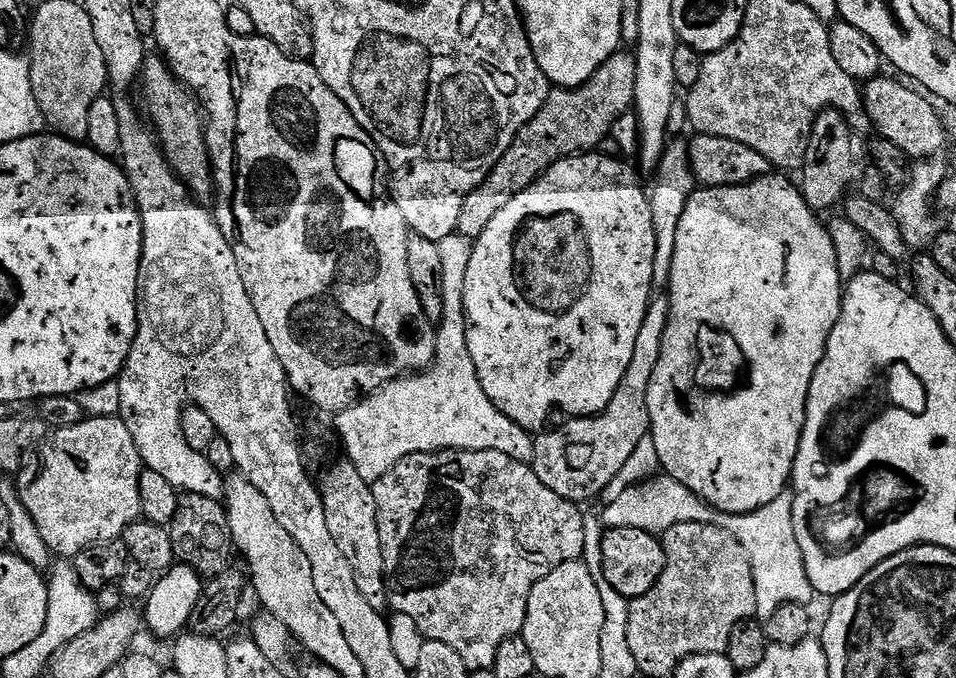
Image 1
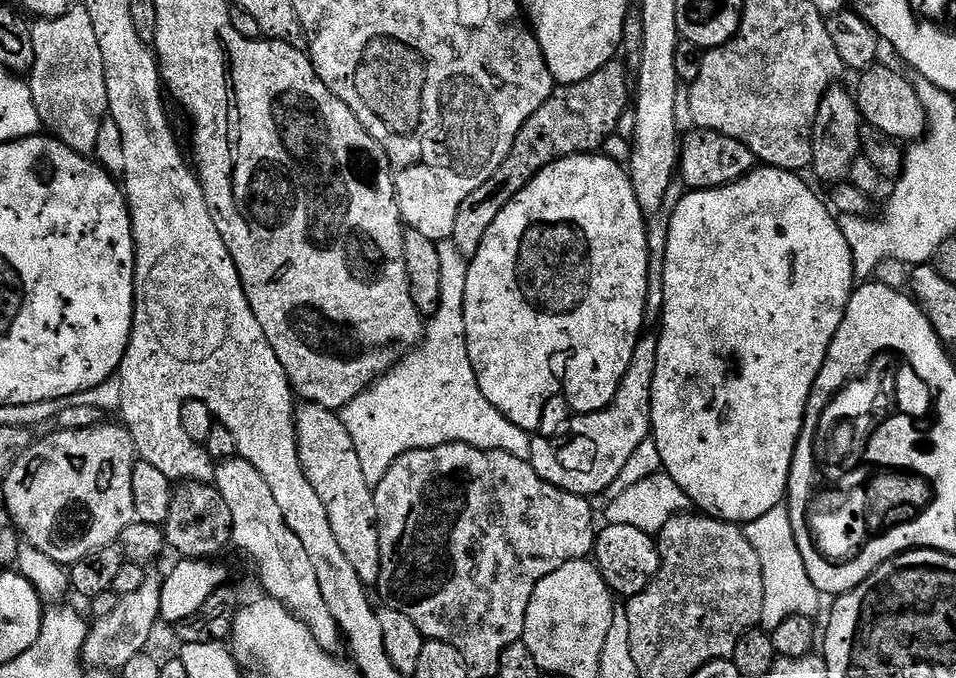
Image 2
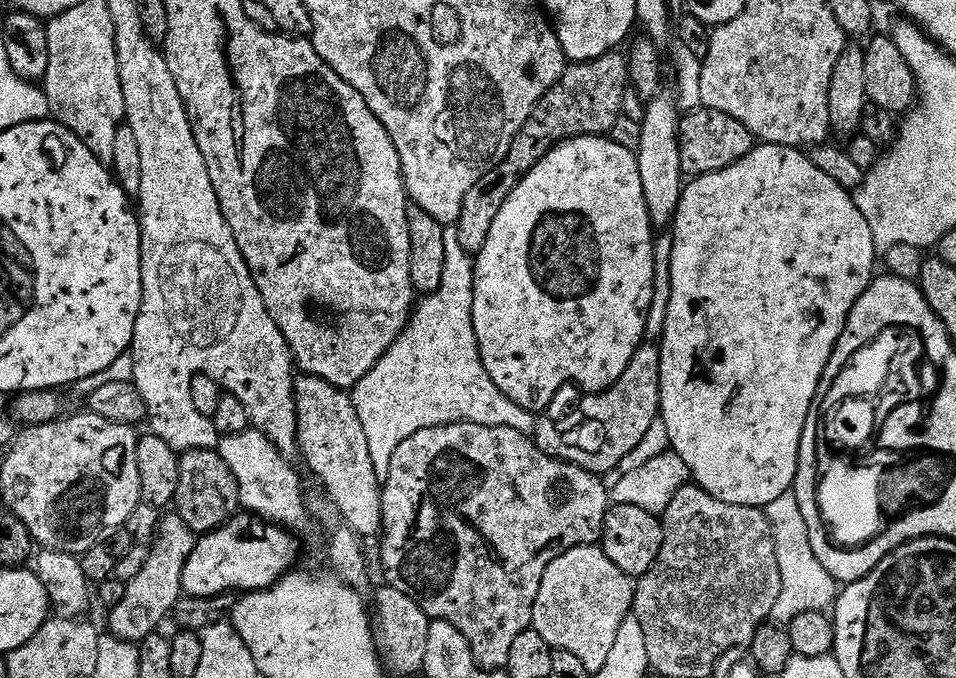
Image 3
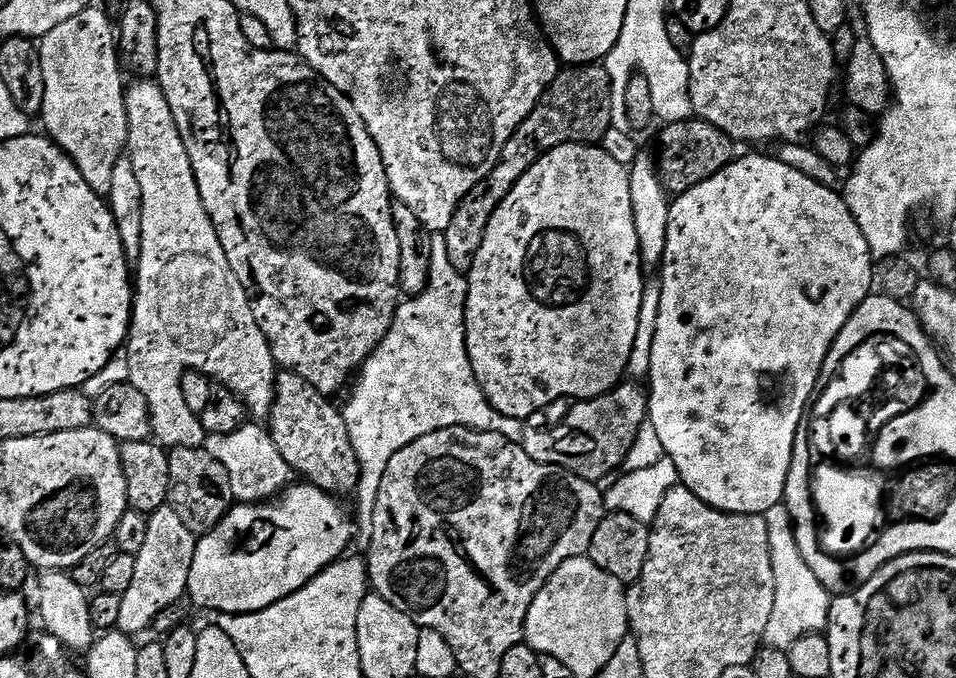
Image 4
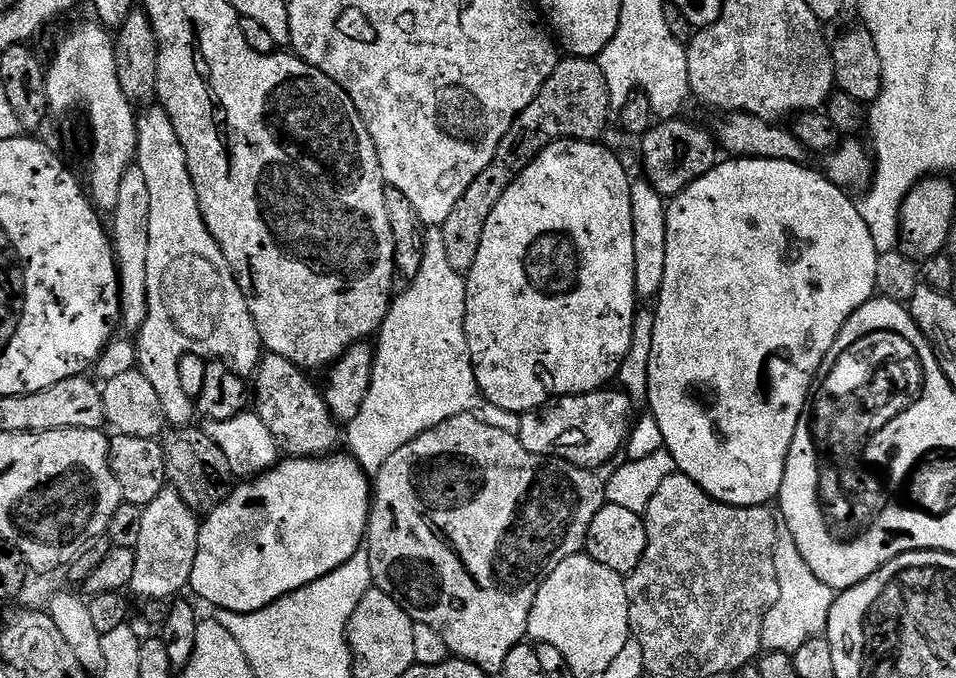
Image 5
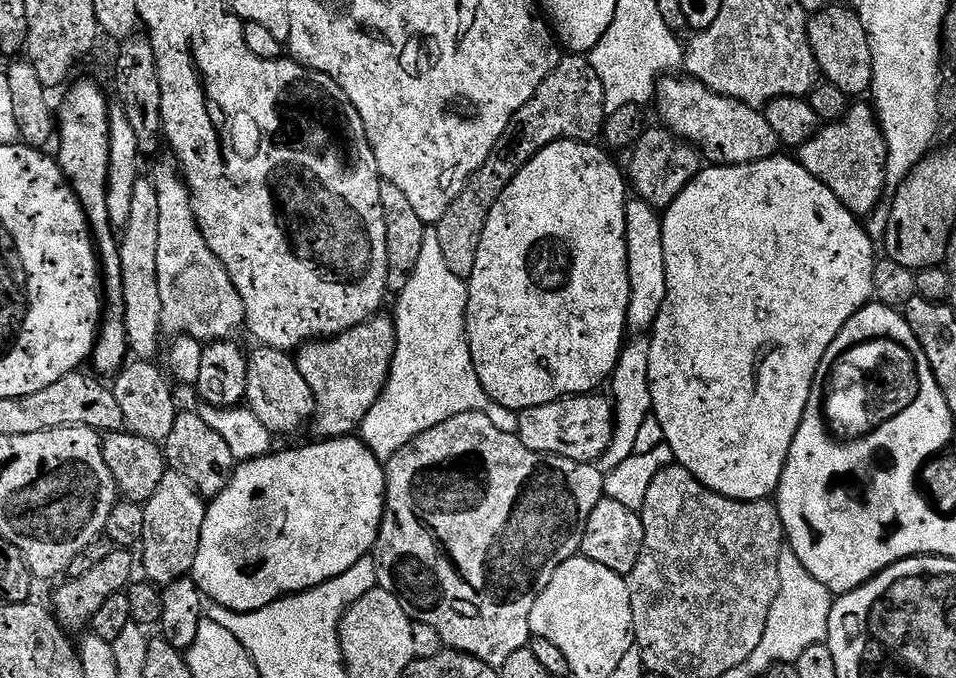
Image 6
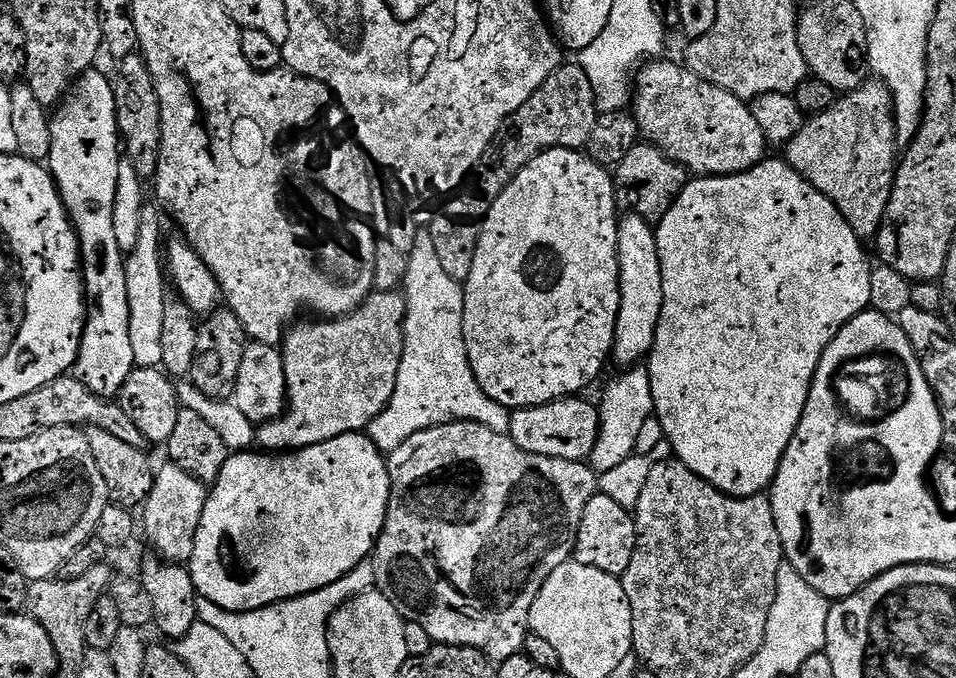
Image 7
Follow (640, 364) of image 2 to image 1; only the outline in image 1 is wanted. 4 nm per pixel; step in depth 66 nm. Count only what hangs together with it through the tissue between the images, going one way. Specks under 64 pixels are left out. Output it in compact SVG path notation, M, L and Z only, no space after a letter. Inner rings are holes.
M653 295L648 301L646 318L642 318L642 330L638 333L629 369L604 412L596 416L567 419L557 430L548 428L533 437L530 461L532 469L559 497L579 504L597 499L600 492L606 490L610 482L614 482L618 470L630 462L633 454L641 451L643 444L640 443L649 439L652 427L648 409L650 385L656 374L658 354L662 354L666 324L671 320L667 295Z

